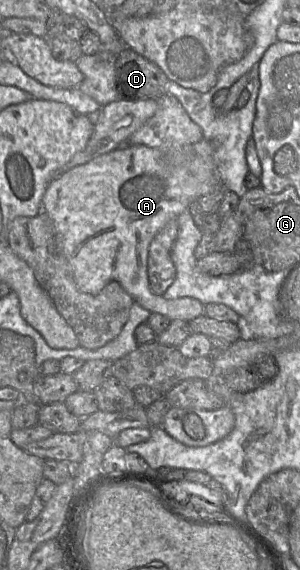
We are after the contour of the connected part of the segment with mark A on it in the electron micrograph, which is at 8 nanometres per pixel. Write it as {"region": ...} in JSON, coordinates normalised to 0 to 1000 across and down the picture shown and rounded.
{"region":[[[683,244],[583,260],[557,270],[477,253],[410,254],[280,288],[247,291],[167,318],[140,349],[140,372],[153,374],[180,393],[197,433],[240,472],[267,511],[323,516],[357,496],[390,493],[443,521],[447,530],[503,549],[543,551],[567,561],[613,563],[680,551],[683,535],[660,525],[550,525],[513,516],[497,502],[490,454],[507,419],[550,393],[593,382],[650,351],[703,339],[737,323],[710,272],[713,256]]]}

